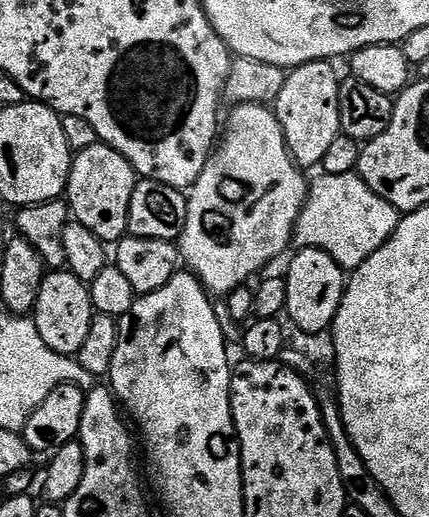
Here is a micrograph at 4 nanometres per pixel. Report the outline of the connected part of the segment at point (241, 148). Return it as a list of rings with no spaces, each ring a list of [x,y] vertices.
[[[239,104],[229,110],[231,111],[230,117],[227,120],[225,117],[224,131],[221,133],[214,151],[210,154],[209,162],[204,166],[204,170],[194,187],[189,189],[186,202],[186,225],[180,237],[180,256],[185,267],[198,277],[207,292],[215,297],[220,296],[220,298],[228,297],[230,292],[244,284],[246,278],[261,273],[286,247],[291,247],[294,238],[294,227],[300,218],[302,208],[306,204],[306,193],[308,191],[307,173],[299,168],[298,163],[292,158],[292,154],[286,145],[284,130],[280,130],[280,122],[274,116],[273,111],[265,104]]]

